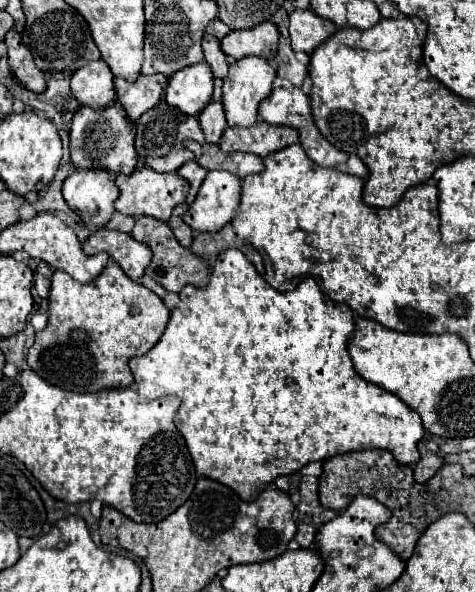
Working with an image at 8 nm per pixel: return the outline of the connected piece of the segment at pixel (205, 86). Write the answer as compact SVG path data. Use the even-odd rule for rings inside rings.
M202 64L178 70L166 88L166 102L184 114L198 116L212 100L212 70Z

